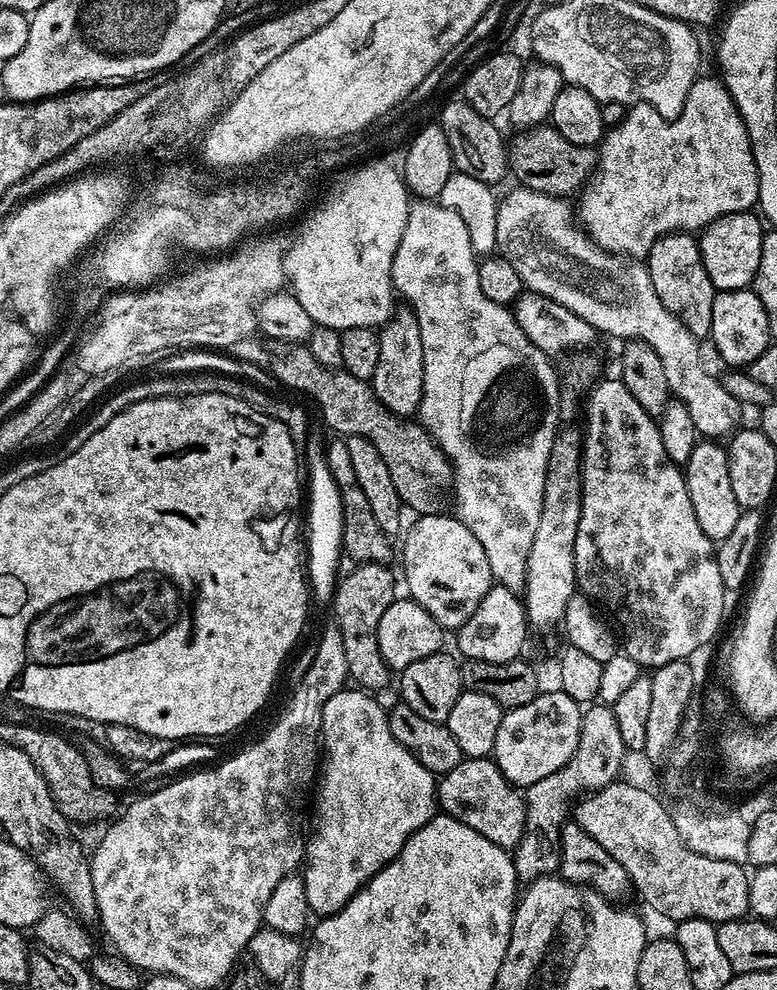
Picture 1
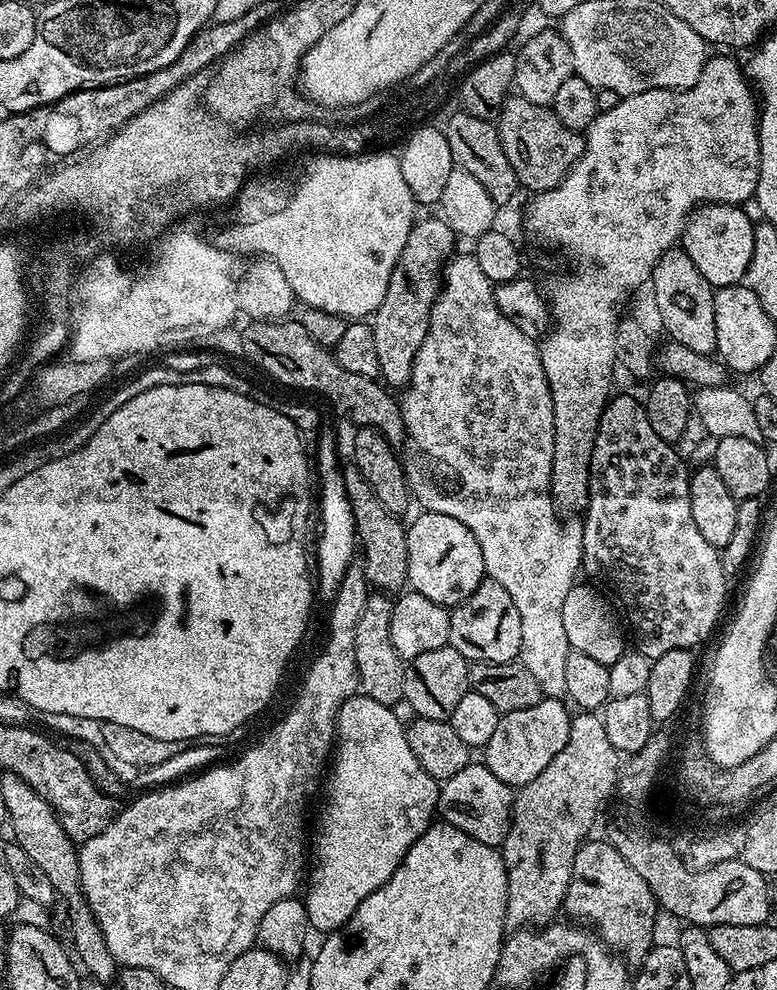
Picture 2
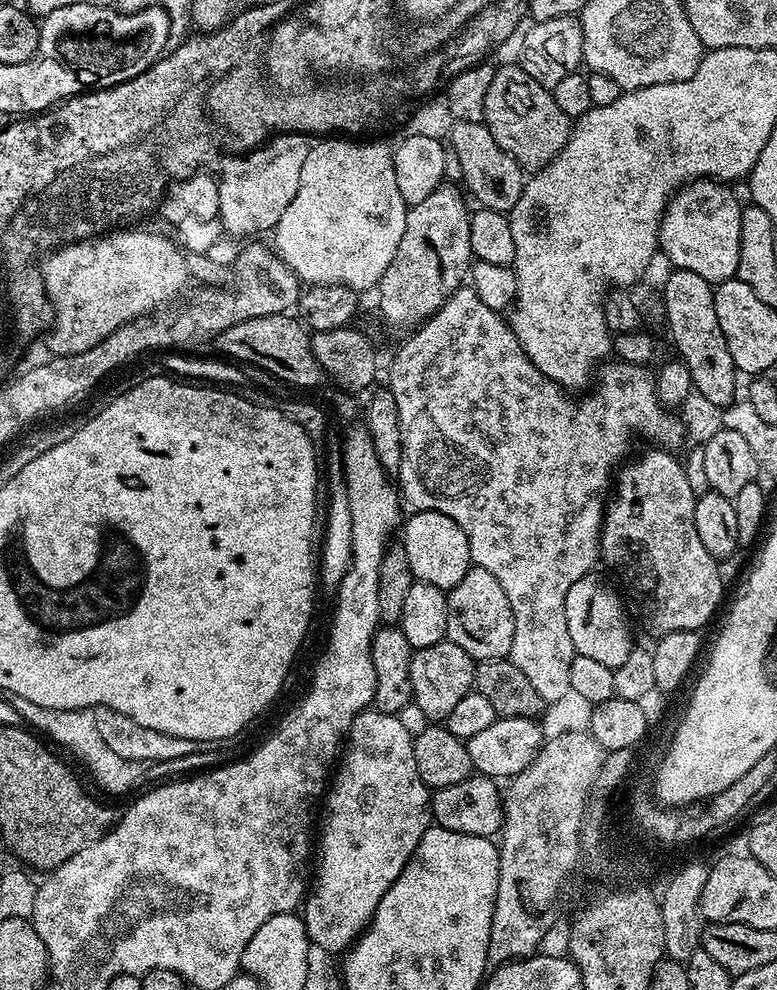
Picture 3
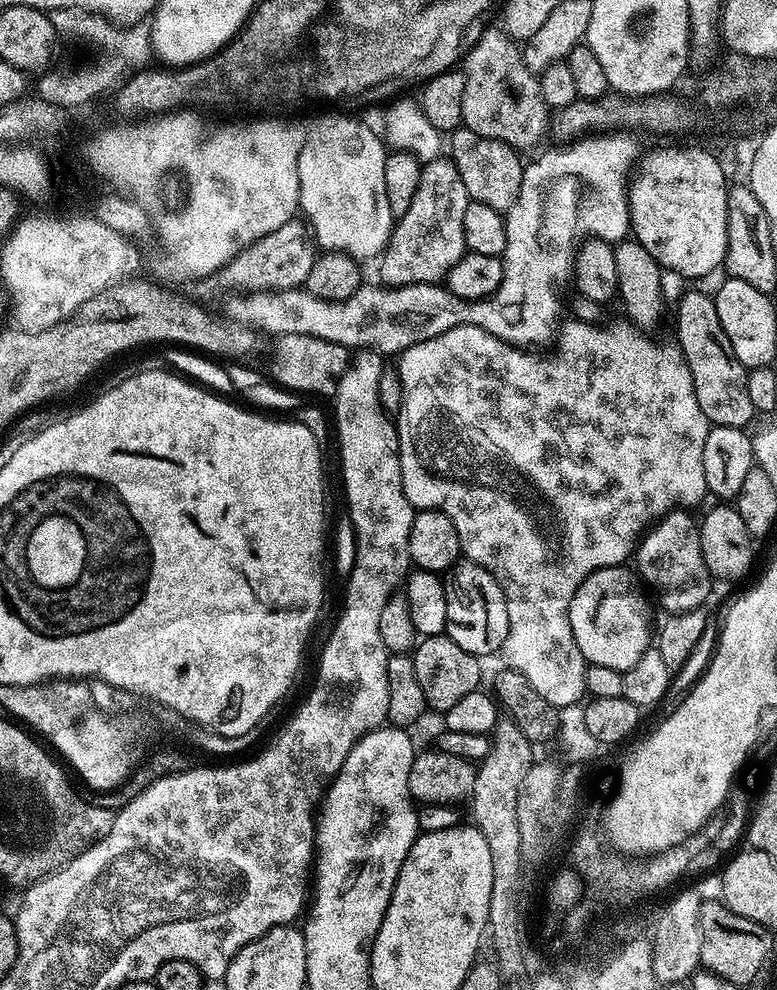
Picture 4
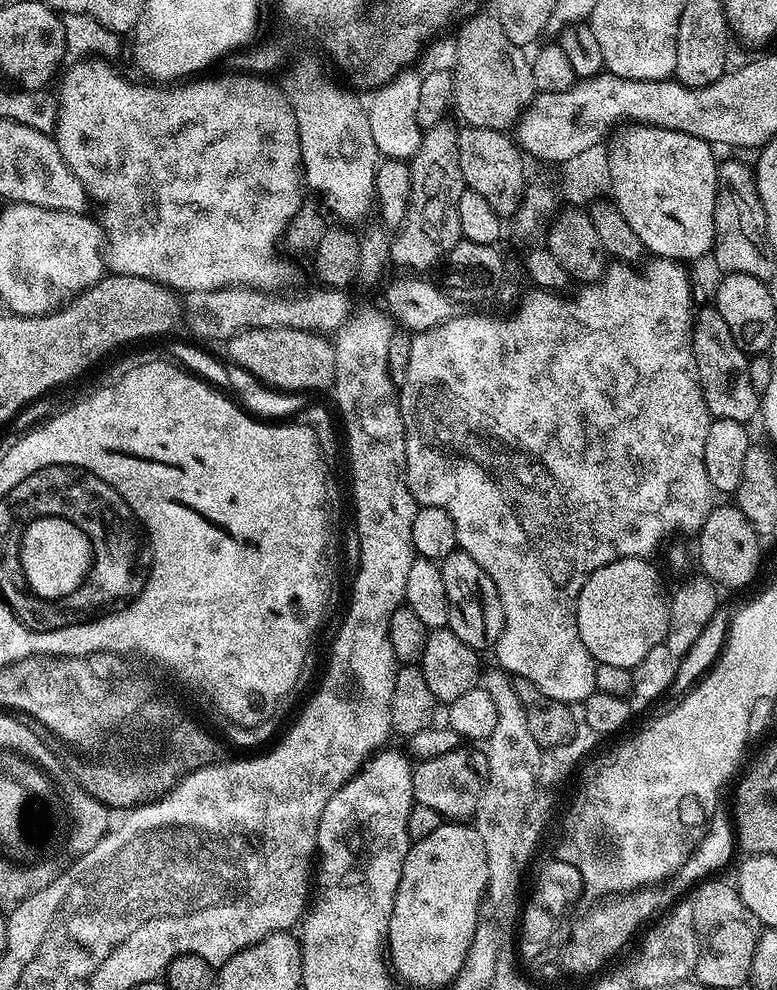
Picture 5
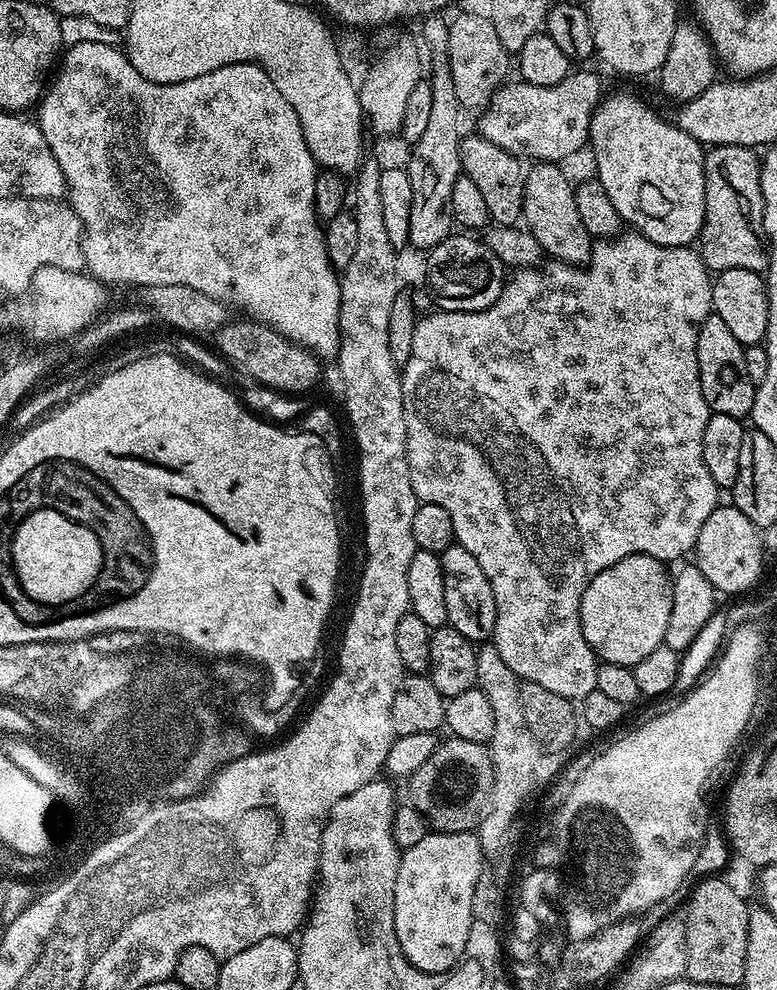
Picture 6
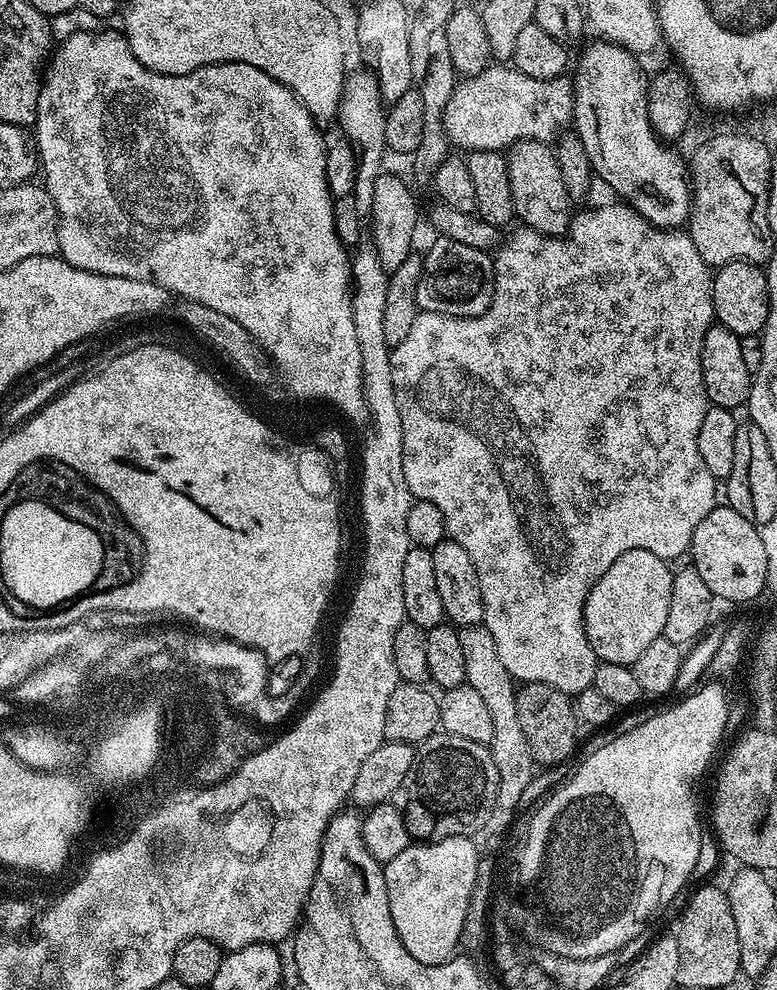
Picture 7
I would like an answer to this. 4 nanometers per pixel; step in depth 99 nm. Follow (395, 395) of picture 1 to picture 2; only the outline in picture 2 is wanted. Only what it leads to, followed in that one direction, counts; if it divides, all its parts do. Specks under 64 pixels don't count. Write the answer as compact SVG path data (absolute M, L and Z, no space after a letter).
M443 218L417 219L406 238L406 246L390 274L386 298L370 317L374 347L378 350L379 379L389 389L403 390L408 386L414 358L428 333L428 315L440 294L444 266L453 255L456 242L457 234Z

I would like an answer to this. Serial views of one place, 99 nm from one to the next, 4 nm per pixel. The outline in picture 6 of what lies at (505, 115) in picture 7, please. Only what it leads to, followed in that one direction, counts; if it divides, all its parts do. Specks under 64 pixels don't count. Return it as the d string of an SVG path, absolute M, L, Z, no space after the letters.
M573 71L558 86L507 83L485 111L479 135L517 158L529 156L536 162L559 162L588 144L588 121L602 99L600 80L592 72Z

